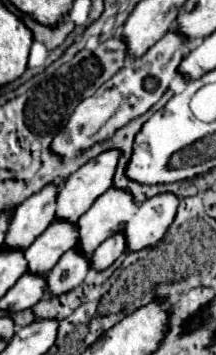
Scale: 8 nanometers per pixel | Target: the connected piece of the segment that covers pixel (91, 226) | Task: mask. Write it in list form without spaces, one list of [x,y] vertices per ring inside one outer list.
[[[109,188],[79,218],[79,240],[75,248],[89,256],[105,238],[123,232],[127,220],[137,212],[139,204],[125,190]]]

